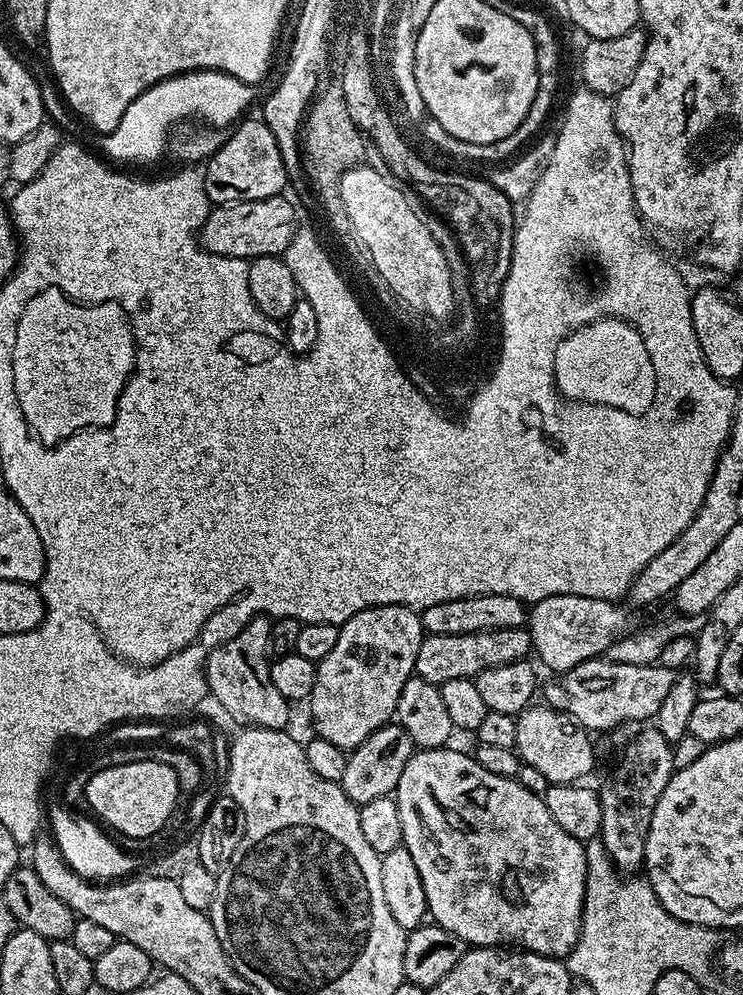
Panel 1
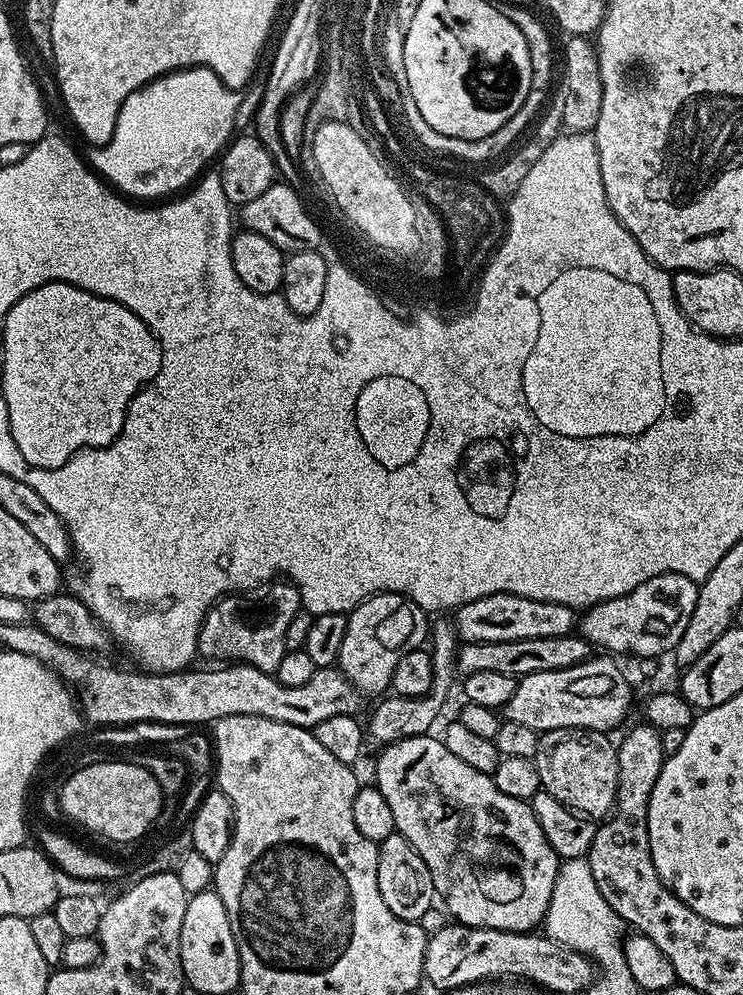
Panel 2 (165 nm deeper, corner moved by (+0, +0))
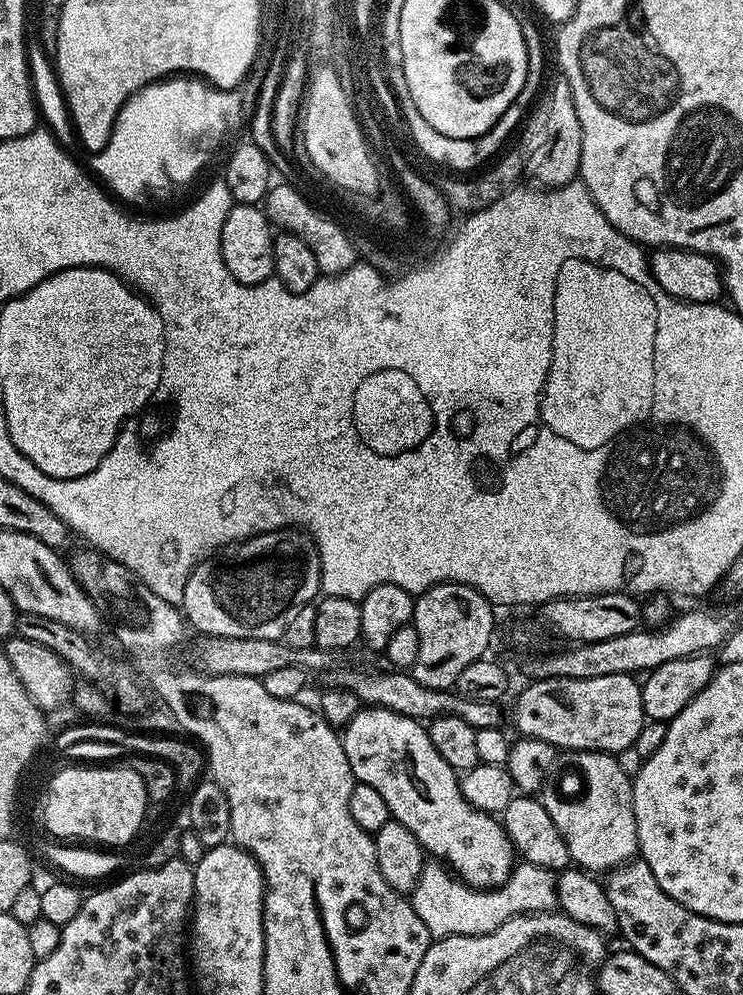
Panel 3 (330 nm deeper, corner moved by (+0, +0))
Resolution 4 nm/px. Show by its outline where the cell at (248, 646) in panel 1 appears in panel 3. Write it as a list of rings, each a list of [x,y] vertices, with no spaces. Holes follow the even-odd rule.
[[[299,527],[279,528],[263,532],[225,547],[222,554],[205,558],[185,579],[186,590],[178,602],[182,615],[189,625],[200,631],[201,637],[221,636],[222,638],[266,638],[281,639],[286,625],[302,606],[313,603],[320,591],[320,549],[312,537]]]

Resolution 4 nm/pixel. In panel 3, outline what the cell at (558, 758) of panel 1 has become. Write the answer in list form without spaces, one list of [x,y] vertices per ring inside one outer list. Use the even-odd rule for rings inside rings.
[[[561,751],[550,782],[538,793],[565,840],[571,863],[589,874],[607,874],[638,852],[632,780],[616,760],[615,755],[606,752]]]

